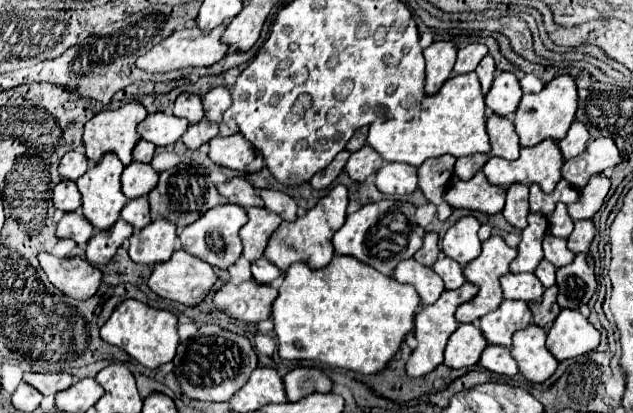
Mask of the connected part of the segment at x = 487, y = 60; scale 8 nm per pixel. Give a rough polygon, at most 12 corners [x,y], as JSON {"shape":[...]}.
{"shape":[[492,55],[480,61],[476,67],[482,93],[488,93],[492,85],[494,67]]}

